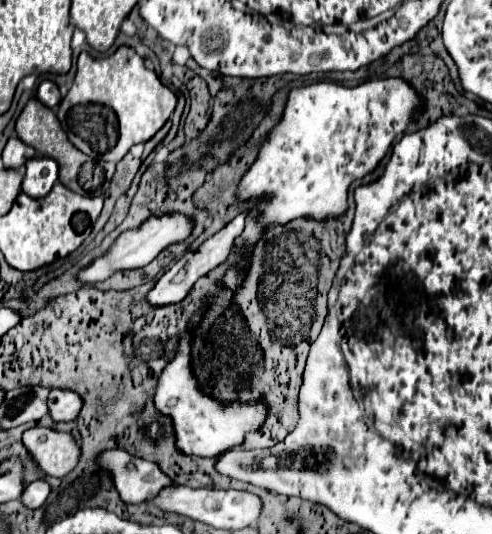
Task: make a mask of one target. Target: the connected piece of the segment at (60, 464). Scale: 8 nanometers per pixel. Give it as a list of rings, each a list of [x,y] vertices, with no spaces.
[[[30,428],[22,434],[22,444],[44,476],[64,478],[78,464],[78,444],[70,434]]]

